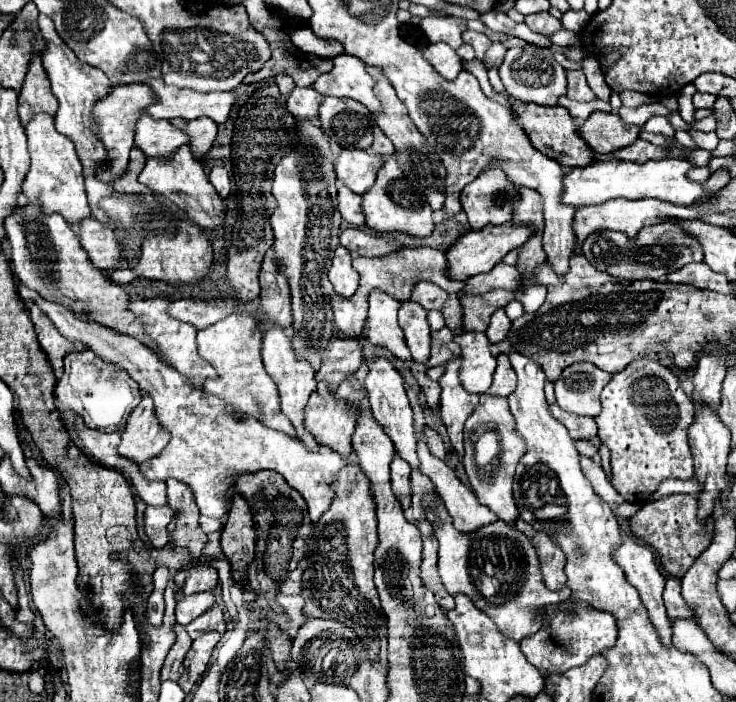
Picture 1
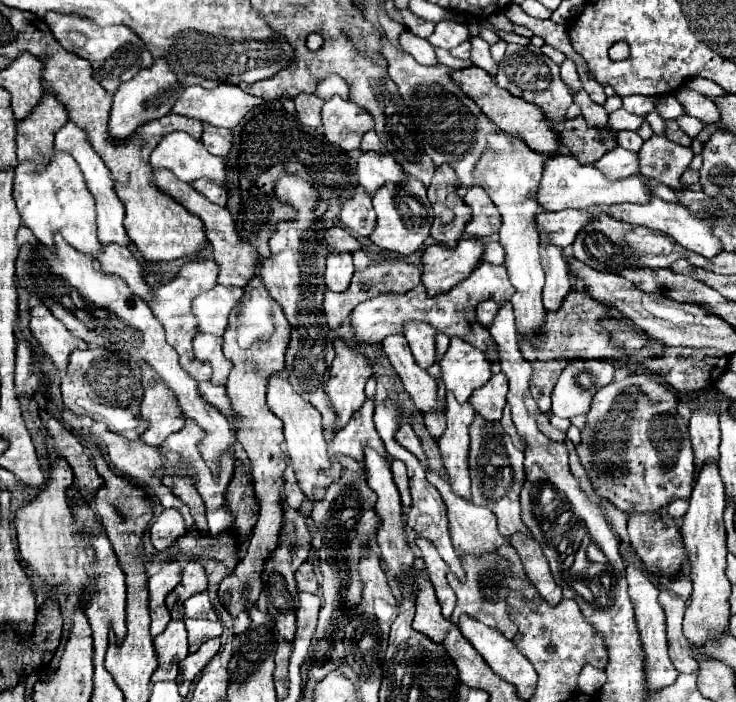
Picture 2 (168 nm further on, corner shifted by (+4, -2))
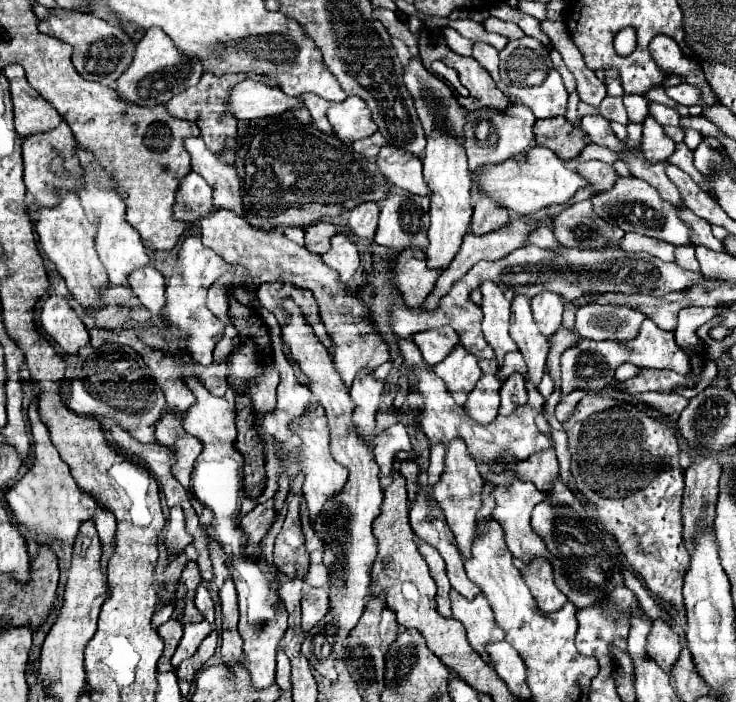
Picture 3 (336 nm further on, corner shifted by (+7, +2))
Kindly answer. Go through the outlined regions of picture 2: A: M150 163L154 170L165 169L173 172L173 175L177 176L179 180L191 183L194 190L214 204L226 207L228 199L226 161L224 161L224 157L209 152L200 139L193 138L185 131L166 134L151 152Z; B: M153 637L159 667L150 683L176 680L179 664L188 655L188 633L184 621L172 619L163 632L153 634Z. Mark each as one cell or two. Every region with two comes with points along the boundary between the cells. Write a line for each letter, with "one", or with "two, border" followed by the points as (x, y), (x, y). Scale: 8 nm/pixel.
A: two, border (189, 182), (194, 179), (207, 178), (225, 187)
B: one

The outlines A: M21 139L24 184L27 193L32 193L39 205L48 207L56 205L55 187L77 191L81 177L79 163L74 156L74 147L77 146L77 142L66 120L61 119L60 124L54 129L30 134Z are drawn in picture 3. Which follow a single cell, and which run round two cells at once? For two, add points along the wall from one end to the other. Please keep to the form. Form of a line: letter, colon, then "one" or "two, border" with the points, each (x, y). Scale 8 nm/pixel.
A: one

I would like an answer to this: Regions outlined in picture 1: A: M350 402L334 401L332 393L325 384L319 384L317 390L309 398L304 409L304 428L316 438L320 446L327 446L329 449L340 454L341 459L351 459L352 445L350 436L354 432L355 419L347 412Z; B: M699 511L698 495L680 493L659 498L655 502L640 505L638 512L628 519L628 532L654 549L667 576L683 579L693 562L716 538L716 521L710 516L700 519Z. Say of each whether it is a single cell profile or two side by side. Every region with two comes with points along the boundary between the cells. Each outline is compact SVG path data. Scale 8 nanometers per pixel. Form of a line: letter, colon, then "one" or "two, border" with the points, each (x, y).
A: one
B: one

